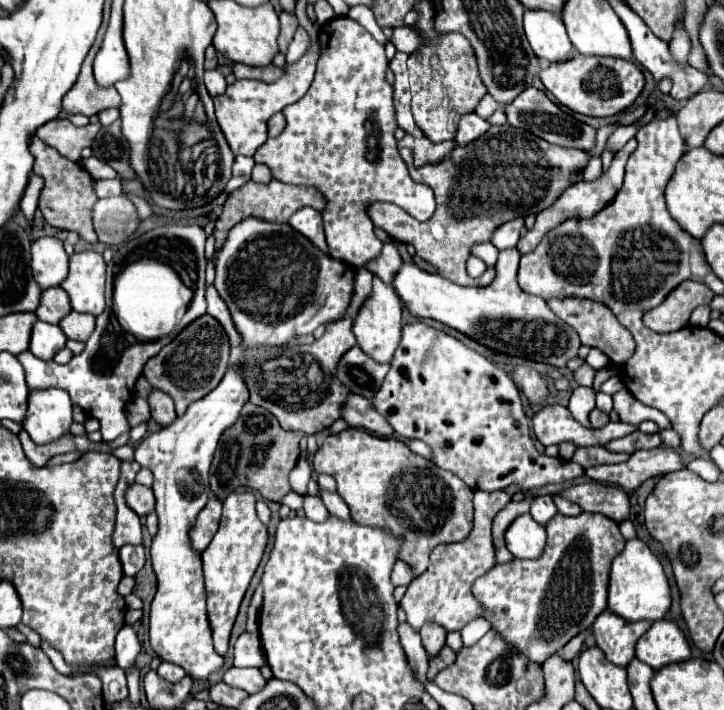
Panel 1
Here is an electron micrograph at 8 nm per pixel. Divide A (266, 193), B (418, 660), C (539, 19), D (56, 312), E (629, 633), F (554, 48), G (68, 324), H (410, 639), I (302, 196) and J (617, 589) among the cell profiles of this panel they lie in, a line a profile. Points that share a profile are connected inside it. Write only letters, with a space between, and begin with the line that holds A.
A I
B H
C F
D
E
G
J

